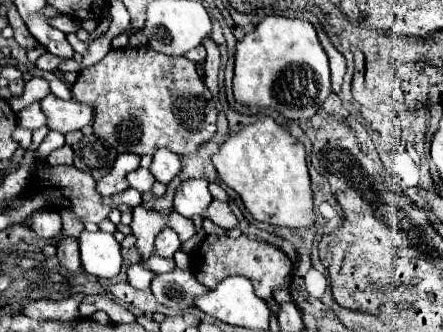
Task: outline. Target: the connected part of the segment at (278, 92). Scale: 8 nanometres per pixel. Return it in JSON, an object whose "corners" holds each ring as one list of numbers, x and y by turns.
{"corners":[[284,16,262,18,250,34,238,40,234,58,234,98,238,104,274,108,284,118,308,120,332,92,328,56,308,20]]}

